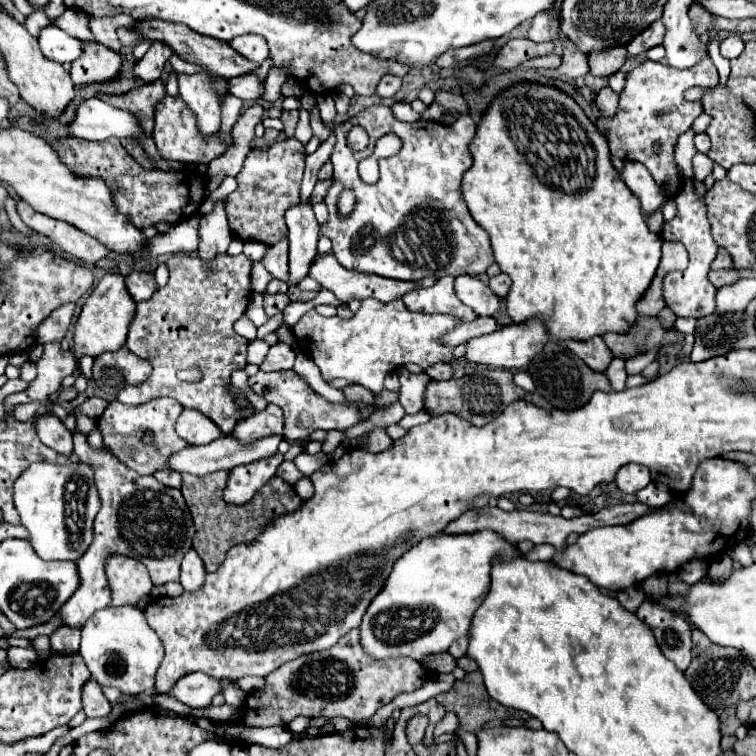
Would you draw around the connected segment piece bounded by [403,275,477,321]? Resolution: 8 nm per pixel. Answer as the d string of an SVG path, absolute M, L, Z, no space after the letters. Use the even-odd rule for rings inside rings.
M441 277L433 287L423 291L411 291L403 297L403 303L409 311L417 313L445 313L453 315L459 321L475 321L477 315L463 305L453 291L453 277Z

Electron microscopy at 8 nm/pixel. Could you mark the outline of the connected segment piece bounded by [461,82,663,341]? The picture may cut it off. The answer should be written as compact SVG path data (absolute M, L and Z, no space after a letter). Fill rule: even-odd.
M516 84L505 89L487 109L471 143L471 153L473 167L463 175L461 191L471 217L491 235L495 263L513 281L505 297L511 321L521 325L533 317L543 319L549 337L555 341L627 331L639 317L635 303L655 277L663 241L649 231L645 215L639 211L639 199L627 191L621 175L611 165L607 139L585 117L581 107L553 86ZM515 97L553 101L583 125L595 149L569 143L567 153L549 151L549 167L537 165L535 169L557 175L557 181L541 183L509 137L505 111L507 102ZM591 165L595 165L595 171L587 173ZM573 175L585 175L585 181L575 183Z

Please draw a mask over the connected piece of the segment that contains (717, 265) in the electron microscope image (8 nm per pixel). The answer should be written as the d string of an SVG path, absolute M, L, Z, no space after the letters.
M719 249L715 261L711 263L711 269L733 269L733 261L731 261L731 255L727 249Z

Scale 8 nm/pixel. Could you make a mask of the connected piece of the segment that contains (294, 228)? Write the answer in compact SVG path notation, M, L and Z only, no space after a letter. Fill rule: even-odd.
M311 203L295 205L287 211L289 227L289 285L299 285L309 275L309 267L317 257L319 223L311 211Z

